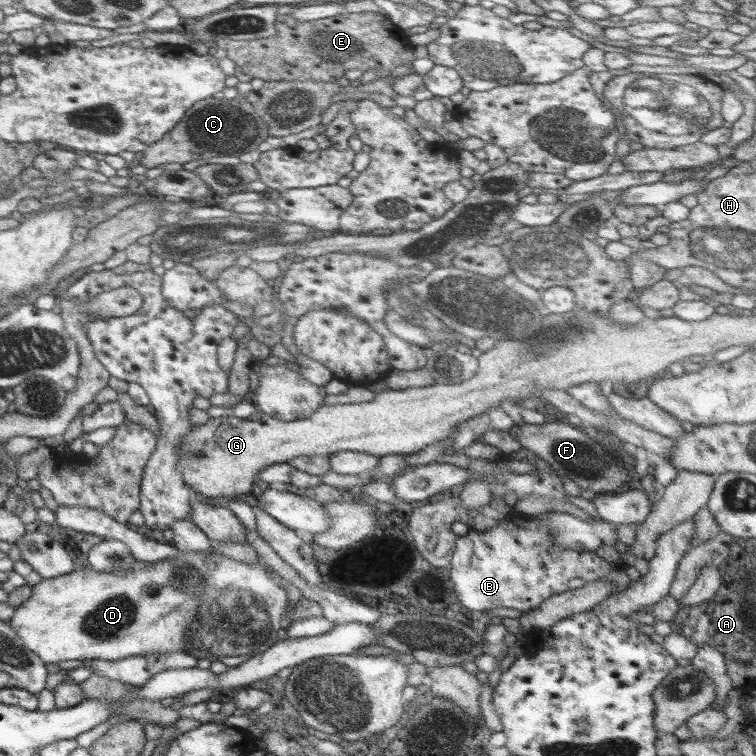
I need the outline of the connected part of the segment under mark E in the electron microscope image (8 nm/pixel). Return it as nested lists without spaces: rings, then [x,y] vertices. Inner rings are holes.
[[[361,12],[335,14],[329,18],[316,21],[296,22],[290,19],[276,19],[273,22],[276,34],[261,40],[216,40],[215,47],[227,52],[229,60],[235,64],[236,79],[239,82],[249,83],[253,79],[260,79],[263,84],[269,81],[305,81],[313,80],[319,82],[334,83],[344,75],[347,70],[359,69],[365,71],[376,69],[380,76],[378,79],[386,78],[392,69],[399,65],[407,66],[409,74],[413,74],[411,62],[414,60],[413,49],[407,36],[397,26],[391,24],[385,15],[375,12]]]

